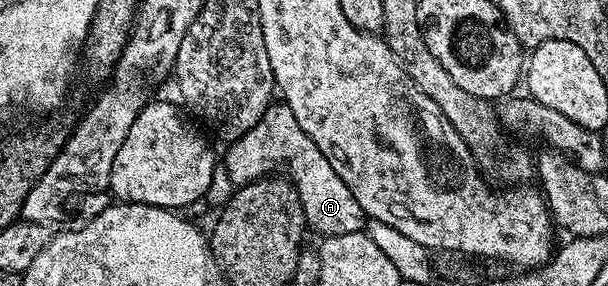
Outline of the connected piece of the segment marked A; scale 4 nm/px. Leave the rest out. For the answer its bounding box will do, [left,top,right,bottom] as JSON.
[222,101,368,237]

